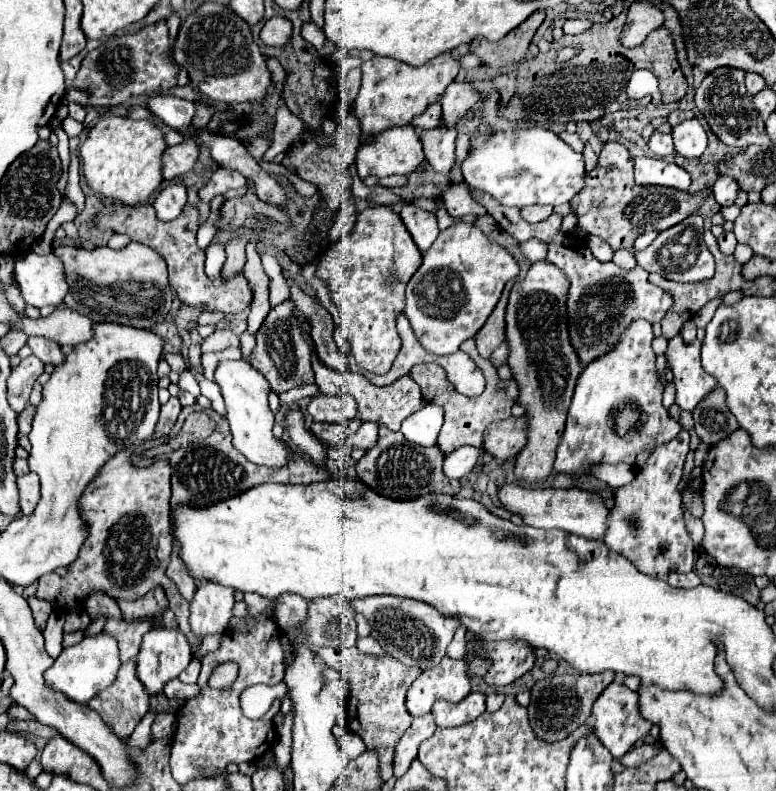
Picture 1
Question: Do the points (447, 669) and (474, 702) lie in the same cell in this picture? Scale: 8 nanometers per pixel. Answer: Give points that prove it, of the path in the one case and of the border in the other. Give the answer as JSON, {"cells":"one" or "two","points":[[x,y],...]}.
{"cells":"two","points":[[431,713],[437,701],[445,700],[452,704],[458,704],[471,692]]}

